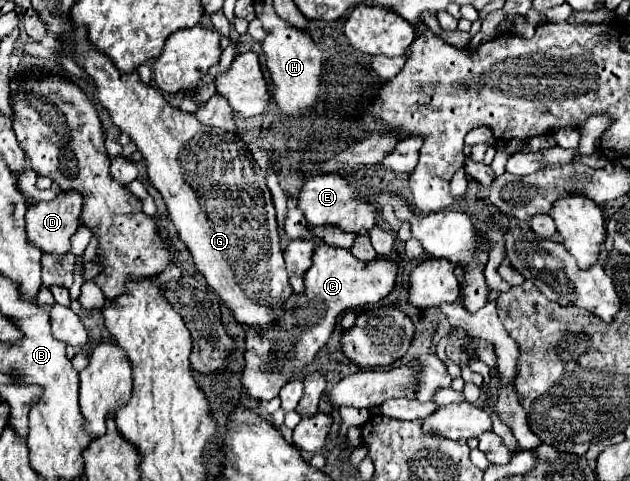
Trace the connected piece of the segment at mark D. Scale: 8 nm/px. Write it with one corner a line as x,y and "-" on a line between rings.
60,192
50,202
38,202
34,206
28,206
28,212
26,212
28,242
40,248
44,254
64,256
70,250
70,236
80,226
80,220
78,220
80,210
82,210
82,196
78,196
78,192

